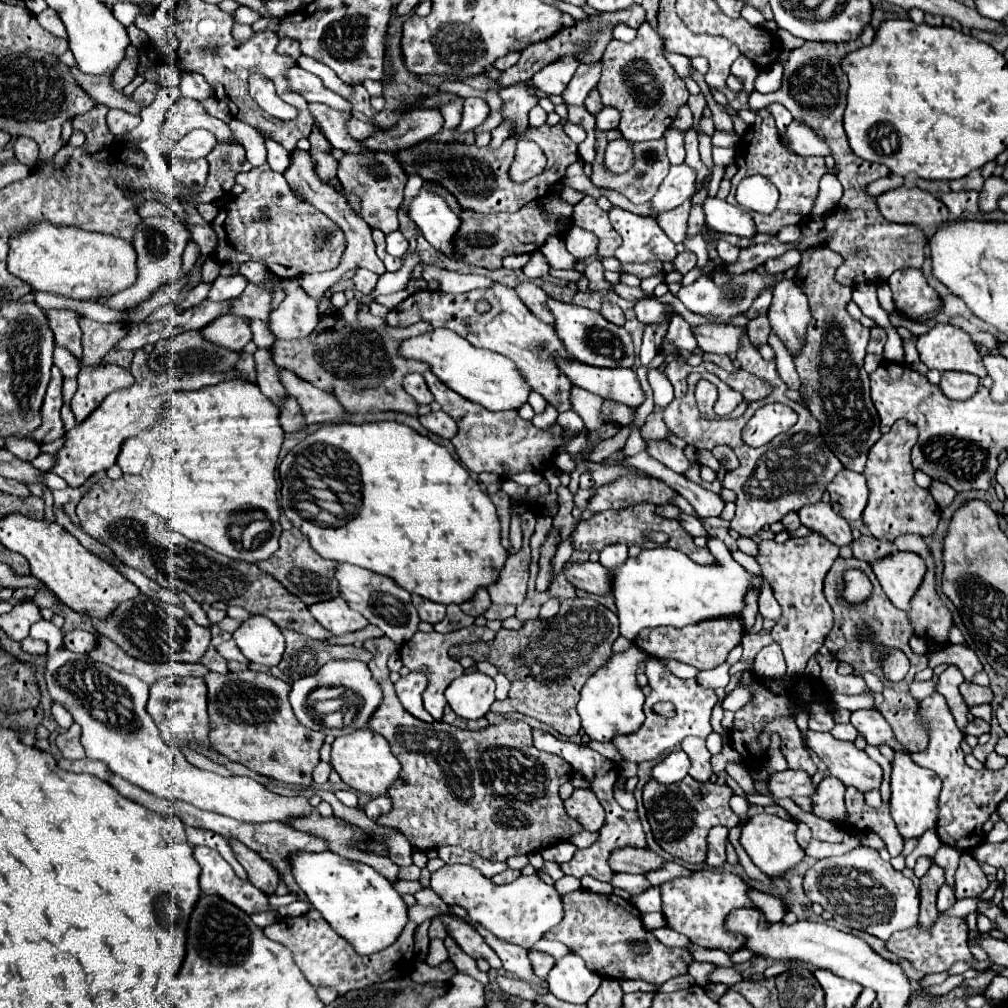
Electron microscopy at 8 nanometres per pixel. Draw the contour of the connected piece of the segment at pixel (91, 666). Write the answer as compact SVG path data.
M50 650L48 660L44 664L44 680L48 694L52 702L60 702L74 718L76 724L82 728L82 746L86 750L86 756L92 760L104 762L114 774L120 774L122 778L130 780L132 784L140 786L142 790L148 790L150 794L156 794L166 800L184 800L194 804L196 808L218 812L242 822L280 822L290 816L300 816L312 812L312 806L308 804L308 798L286 798L278 796L270 790L266 790L262 784L258 784L252 778L244 776L232 776L224 778L214 772L196 770L182 754L180 748L168 746L160 734L156 724L146 712L148 702L148 684L140 682L140 678L124 672L116 672L110 666L104 666L102 662L96 662L84 654L74 654L70 650Z

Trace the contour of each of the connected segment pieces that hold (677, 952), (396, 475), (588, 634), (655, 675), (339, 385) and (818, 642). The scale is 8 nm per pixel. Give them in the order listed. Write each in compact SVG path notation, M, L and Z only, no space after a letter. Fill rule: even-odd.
M576 890L562 896L564 918L558 926L546 932L548 940L566 944L572 952L586 960L588 970L602 978L614 980L644 980L664 984L666 980L686 974L690 952L686 948L668 948L658 942L642 924L640 912L624 898L614 894L594 894L590 890Z
M370 422L322 426L302 444L298 444L296 452L290 452L280 464L280 480L284 484L282 496L292 498L290 486L302 484L304 478L310 476L312 480L320 480L326 486L338 486L340 492L348 492L360 500L358 516L346 520L346 524L340 528L320 526L316 522L304 520L294 508L288 506L288 498L284 500L284 514L296 528L302 530L302 534L310 538L312 548L316 548L324 558L348 562L388 576L406 592L446 606L468 602L474 598L478 588L488 588L498 580L508 552L500 544L500 520L496 506L488 494L482 492L480 484L470 480L468 470L456 462L444 446L398 422Z
M572 598L560 604L560 612L552 620L528 620L518 632L504 628L490 644L452 646L450 656L454 660L462 656L470 656L476 662L486 660L512 682L510 696L504 702L494 702L492 712L520 712L552 726L562 736L574 736L580 730L580 716L576 712L580 690L610 660L612 644L618 636L618 618L614 612L592 598Z
M646 658L644 664L646 664L644 674L648 676L648 684L652 688L650 696L647 696L644 702L644 714L646 716L644 726L638 730L638 734L628 734L628 736L612 740L614 746L620 750L620 754L624 756L624 760L634 762L634 764L640 764L640 762L646 762L646 760L656 760L664 750L674 748L686 736L706 738L712 732L712 726L710 726L712 708L718 704L718 696L716 696L714 690L702 688L694 678L692 680L676 678L662 660ZM664 700L668 700L676 706L676 716L674 718L662 718L662 716L652 712L652 706L656 702L664 702Z
M360 306L358 316L360 318L356 322L344 322L336 312L326 314L318 322L318 328L306 340L274 342L274 362L284 370L294 372L298 378L308 380L316 388L334 394L338 402L344 406L344 410L348 410L350 414L392 410L418 416L418 404L410 394L404 392L402 378L406 376L406 372L424 374L430 366L426 362L406 360L400 356L398 350L406 338L420 336L432 330L432 326L428 322L416 322L406 328L390 328L386 320L370 314L368 306Z
M810 534L806 538L790 538L784 544L776 544L774 540L764 540L758 544L760 556L756 558L762 566L764 576L774 588L774 596L782 608L782 616L772 628L772 638L780 644L790 676L802 676L806 662L818 652L824 644L824 638L832 630L834 618L832 608L828 606L822 584L824 576L838 558L838 546L830 542L822 542L820 534Z

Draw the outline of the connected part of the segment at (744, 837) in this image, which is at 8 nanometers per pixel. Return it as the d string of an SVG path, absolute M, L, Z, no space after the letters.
M766 812L762 814L754 814L750 816L744 826L742 826L742 834L740 834L740 844L746 850L746 854L750 856L750 860L766 874L766 876L778 876L790 868L794 868L798 862L802 862L804 858L804 850L798 846L796 838L796 822L792 820L784 820L780 816L770 816Z

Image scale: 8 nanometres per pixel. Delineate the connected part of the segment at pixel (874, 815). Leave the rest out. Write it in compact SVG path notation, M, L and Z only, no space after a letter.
M853 786L847 787L846 812L848 820L852 820L852 830L856 832L874 832L878 834L890 856L898 856L904 848L904 840L900 838L896 824L890 818L890 808L888 804L882 804L880 808L870 808L864 802L862 792Z

